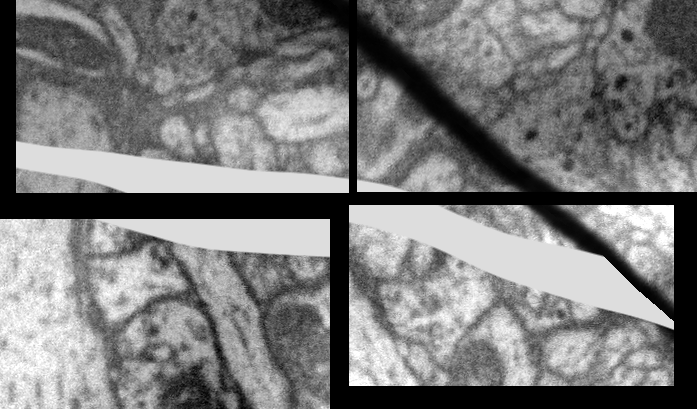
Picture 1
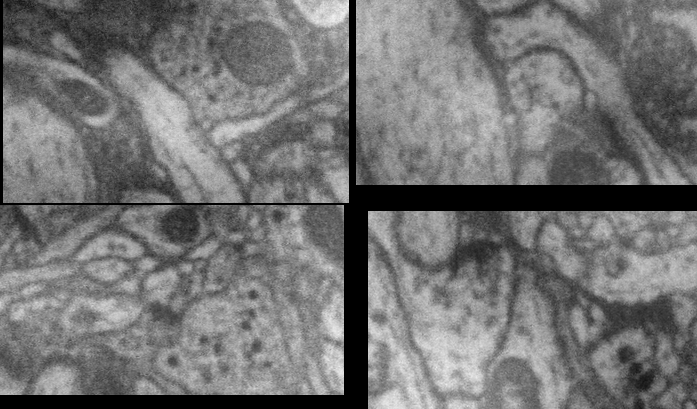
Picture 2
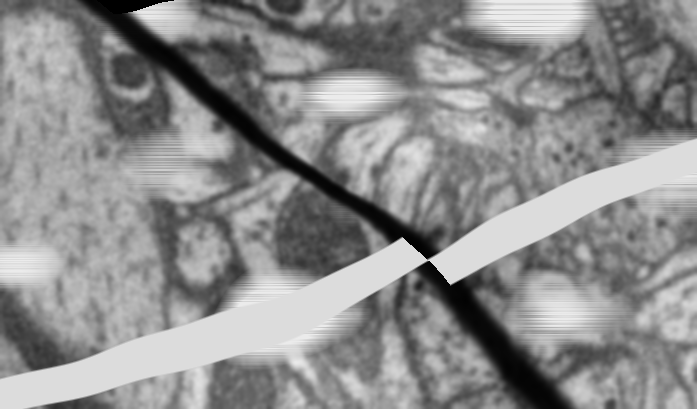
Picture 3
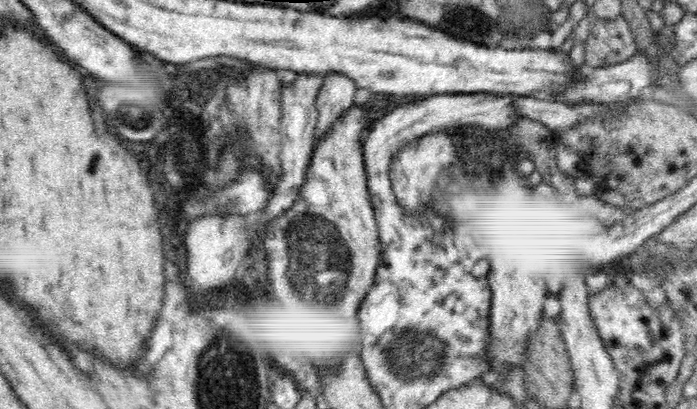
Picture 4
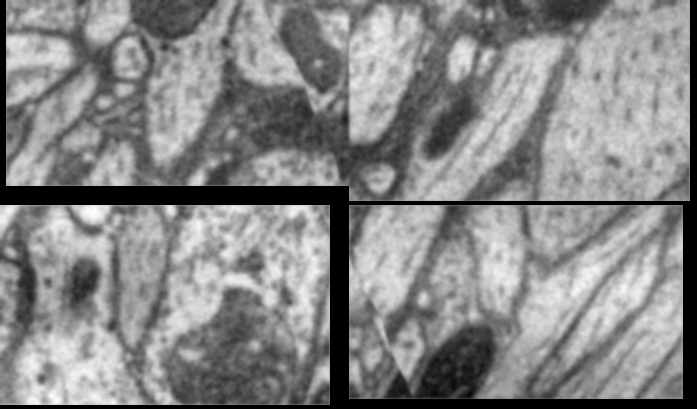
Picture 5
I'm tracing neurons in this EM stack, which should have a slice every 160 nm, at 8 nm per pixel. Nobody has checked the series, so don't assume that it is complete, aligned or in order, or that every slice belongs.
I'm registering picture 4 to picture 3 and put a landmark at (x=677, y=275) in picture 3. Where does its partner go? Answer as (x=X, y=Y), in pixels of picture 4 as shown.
(x=667, y=219)

